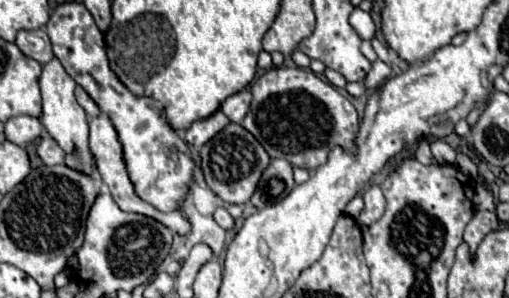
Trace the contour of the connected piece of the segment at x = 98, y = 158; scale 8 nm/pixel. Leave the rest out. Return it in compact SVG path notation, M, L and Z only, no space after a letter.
M100 114L100 116L96 116L96 118L90 118L90 120L88 120L88 126L90 126L88 146L90 146L90 152L92 152L94 162L96 162L96 172L100 174L102 182L110 188L116 204L118 204L124 212L138 212L138 214L150 216L150 218L162 222L164 226L168 226L170 230L174 230L174 232L178 232L178 234L190 232L188 220L186 220L178 210L176 210L176 212L168 212L168 214L166 214L166 212L160 212L160 210L156 210L152 204L140 200L140 198L134 194L134 186L132 186L132 182L130 182L130 178L128 178L128 172L126 172L126 166L124 166L124 160L122 160L122 146L120 146L120 142L118 142L118 134L116 134L116 128L112 126L110 118L108 118L106 114Z

